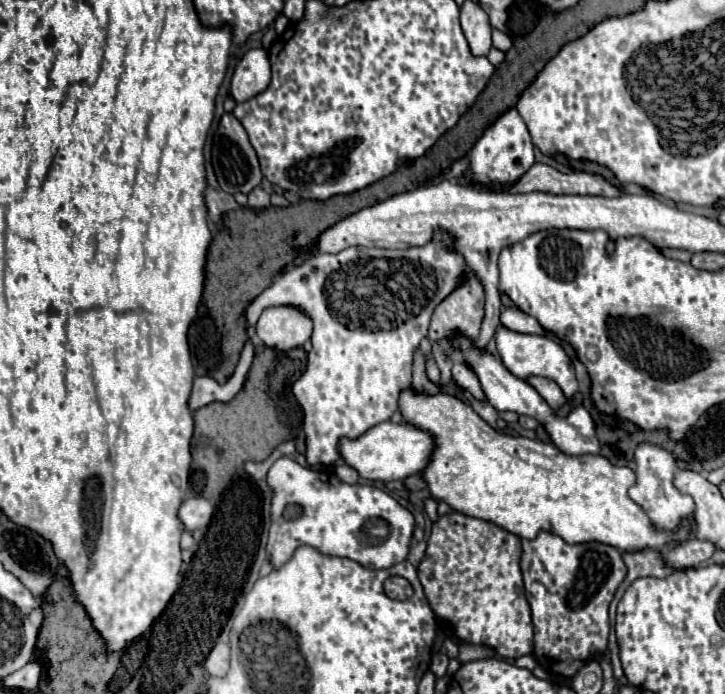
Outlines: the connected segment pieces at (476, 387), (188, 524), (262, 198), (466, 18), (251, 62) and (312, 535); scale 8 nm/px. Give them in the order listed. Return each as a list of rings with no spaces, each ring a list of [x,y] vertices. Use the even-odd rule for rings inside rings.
[[[457,357],[457,359],[453,361],[451,375],[453,375],[453,381],[455,381],[463,391],[469,391],[477,401],[485,403],[485,395],[483,395],[483,391],[481,391],[481,385],[479,385],[475,373],[461,361],[461,357]]]
[[[191,497],[187,501],[183,501],[181,509],[179,509],[179,519],[183,521],[185,529],[189,531],[195,531],[199,527],[205,527],[211,517],[213,517],[213,503],[205,497]]]
[[[257,187],[255,191],[251,191],[249,193],[249,203],[247,203],[249,207],[253,207],[253,209],[263,209],[263,207],[270,207],[270,195],[269,193],[263,191],[261,187]]]
[[[465,1],[465,5],[461,7],[461,27],[471,53],[475,57],[487,55],[491,49],[491,25],[485,11],[477,3]]]
[[[249,49],[233,69],[229,91],[235,101],[247,101],[267,89],[271,81],[271,64],[265,49]]]
[[[279,457],[273,465],[271,465],[271,469],[269,469],[269,473],[267,473],[267,485],[271,487],[271,531],[269,531],[269,541],[267,541],[267,553],[269,553],[269,559],[271,559],[271,567],[275,569],[275,567],[283,567],[283,563],[287,563],[289,559],[291,559],[291,555],[299,549],[299,547],[303,547],[303,545],[309,545],[309,547],[313,547],[313,549],[317,549],[321,555],[329,555],[329,557],[347,557],[347,559],[351,559],[351,561],[355,561],[355,563],[359,563],[359,565],[369,565],[369,569],[389,569],[391,565],[395,565],[395,563],[401,563],[405,557],[407,557],[407,551],[409,551],[409,543],[411,543],[411,537],[413,537],[413,525],[415,525],[415,521],[413,521],[413,515],[407,511],[407,509],[403,509],[391,495],[387,495],[385,491],[381,491],[381,489],[377,489],[377,487],[373,487],[373,485],[347,485],[347,483],[343,483],[335,473],[329,473],[329,471],[313,471],[313,469],[309,469],[309,467],[301,467],[299,463],[295,463],[293,459],[289,459],[289,457]],[[291,505],[295,505],[295,507],[299,507],[301,511],[299,511],[299,515],[289,515],[287,513],[287,509],[291,507]]]

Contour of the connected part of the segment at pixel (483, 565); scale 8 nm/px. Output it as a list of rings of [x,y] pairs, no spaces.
[[[451,513],[439,517],[433,523],[431,537],[427,541],[427,553],[419,565],[419,581],[425,589],[429,605],[437,617],[447,619],[455,627],[455,635],[461,643],[487,645],[503,659],[517,659],[533,649],[533,625],[531,609],[525,599],[521,569],[519,569],[519,537],[481,519],[467,517],[463,513]]]

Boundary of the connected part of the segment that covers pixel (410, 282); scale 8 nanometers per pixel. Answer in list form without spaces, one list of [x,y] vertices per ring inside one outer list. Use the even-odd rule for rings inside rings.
[[[437,235],[435,241],[417,249],[417,257],[409,259],[409,263],[405,263],[405,251],[395,251],[395,249],[347,247],[335,255],[315,253],[301,267],[293,267],[287,273],[283,273],[279,279],[273,279],[273,283],[259,297],[255,297],[253,303],[247,307],[247,343],[241,351],[241,359],[235,367],[235,373],[227,379],[227,383],[222,385],[209,376],[195,377],[193,391],[189,397],[191,411],[203,405],[209,405],[213,401],[227,403],[241,391],[253,361],[251,339],[255,335],[255,325],[259,315],[267,307],[281,307],[281,305],[299,307],[299,311],[303,311],[303,315],[307,315],[313,321],[313,335],[311,335],[313,349],[309,353],[307,369],[293,383],[293,395],[297,397],[305,413],[305,419],[303,419],[303,429],[307,437],[305,457],[309,465],[335,463],[339,459],[339,451],[337,451],[339,437],[355,439],[367,429],[371,429],[373,425],[389,421],[389,417],[397,411],[399,391],[411,385],[413,349],[427,335],[429,319],[435,305],[443,301],[459,285],[461,275],[467,269],[461,255],[447,251],[449,245],[451,245],[451,239],[439,239]]]

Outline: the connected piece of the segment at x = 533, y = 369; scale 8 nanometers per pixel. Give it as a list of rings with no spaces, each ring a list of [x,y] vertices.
[[[503,325],[497,327],[495,333],[495,341],[497,341],[497,353],[503,361],[503,365],[519,379],[529,379],[533,375],[539,377],[547,377],[553,379],[565,393],[565,397],[573,397],[577,393],[577,379],[575,379],[575,369],[573,363],[569,359],[569,355],[565,353],[565,349],[553,341],[547,335],[523,335],[523,333],[515,333],[505,329]]]

